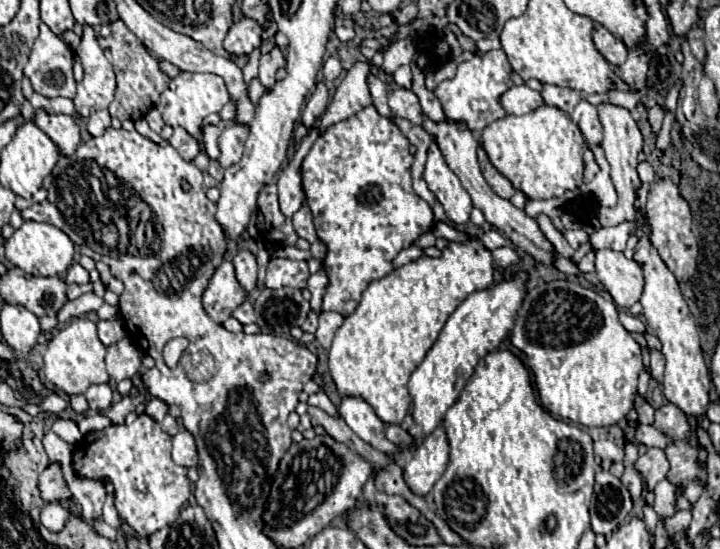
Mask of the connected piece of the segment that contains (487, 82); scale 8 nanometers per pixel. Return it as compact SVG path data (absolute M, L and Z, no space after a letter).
M488 50L482 56L474 56L472 60L460 62L456 68L456 76L450 80L442 80L436 86L434 96L440 100L448 120L462 122L472 132L480 132L506 114L500 104L500 96L512 86L512 68L506 54L502 50Z

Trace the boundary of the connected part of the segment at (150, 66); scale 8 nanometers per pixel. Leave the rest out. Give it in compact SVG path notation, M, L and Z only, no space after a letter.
M116 20L110 24L112 34L108 38L98 38L108 62L114 68L116 74L116 96L110 104L110 116L118 120L140 120L144 114L154 108L154 100L166 90L166 84L170 84L170 78L160 70L158 60L152 58L146 48L142 48L142 42L122 24L122 20Z

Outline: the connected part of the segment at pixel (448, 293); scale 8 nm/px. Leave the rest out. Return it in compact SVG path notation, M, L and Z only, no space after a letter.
M472 240L468 244L450 242L440 258L420 258L390 276L372 282L352 316L338 328L328 352L330 376L342 398L358 396L366 400L384 424L400 424L412 404L408 380L430 344L438 338L446 316L476 290L492 284L494 264L490 252Z

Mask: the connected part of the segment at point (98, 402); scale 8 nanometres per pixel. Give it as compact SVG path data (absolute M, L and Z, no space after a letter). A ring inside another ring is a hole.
M94 384L86 390L84 396L90 404L90 410L94 410L94 412L104 412L112 404L112 390L108 384Z

